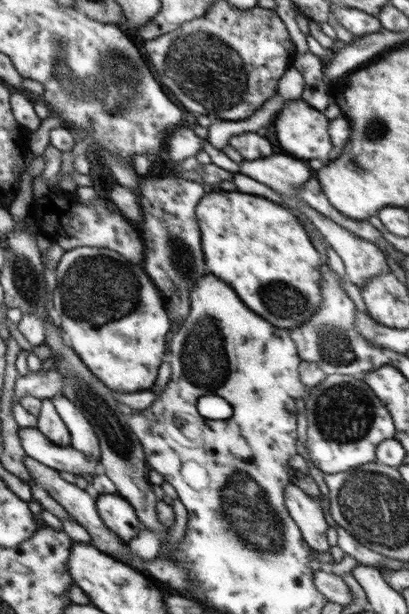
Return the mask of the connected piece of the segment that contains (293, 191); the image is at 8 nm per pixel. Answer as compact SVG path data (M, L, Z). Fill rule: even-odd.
M274 154L269 158L255 160L255 162L241 162L240 174L249 176L265 186L303 201L298 193L299 187L307 183L313 177L313 170L306 162L283 156L283 154Z

